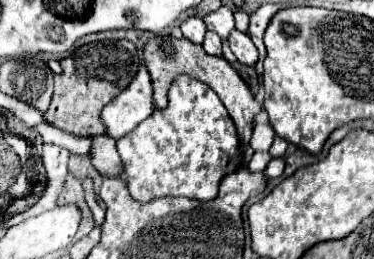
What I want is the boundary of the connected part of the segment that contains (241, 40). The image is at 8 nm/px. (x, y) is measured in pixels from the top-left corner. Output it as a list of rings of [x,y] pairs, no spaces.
[[[240,31],[230,33],[228,43],[230,43],[232,53],[236,55],[236,59],[242,65],[250,65],[250,67],[256,65],[256,61],[258,61],[258,49],[256,49],[256,45],[252,43],[252,39],[246,33],[240,33]]]

